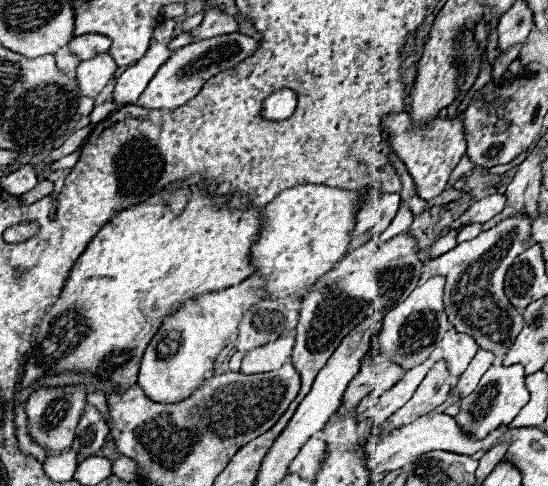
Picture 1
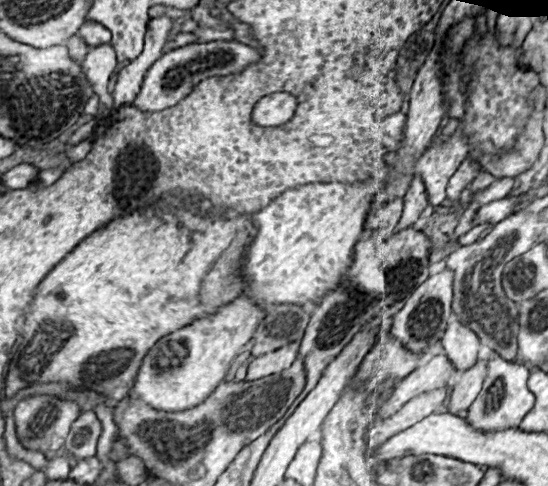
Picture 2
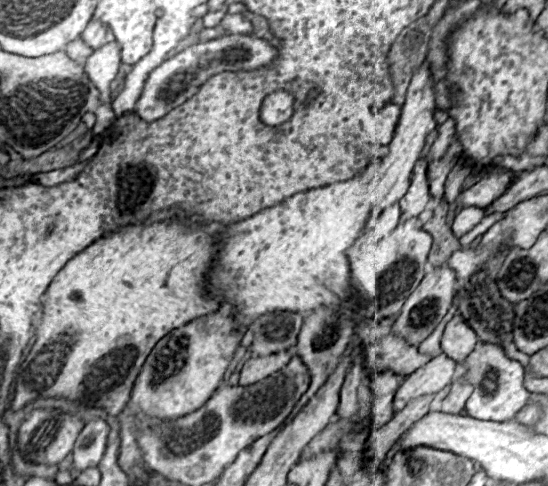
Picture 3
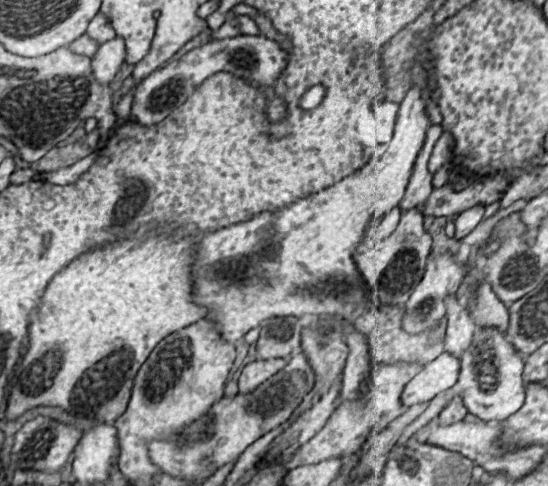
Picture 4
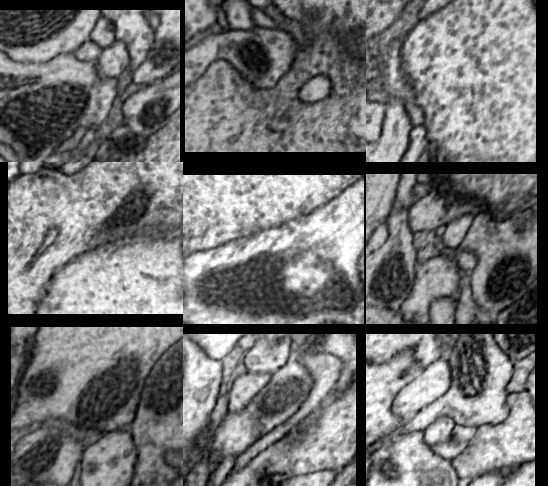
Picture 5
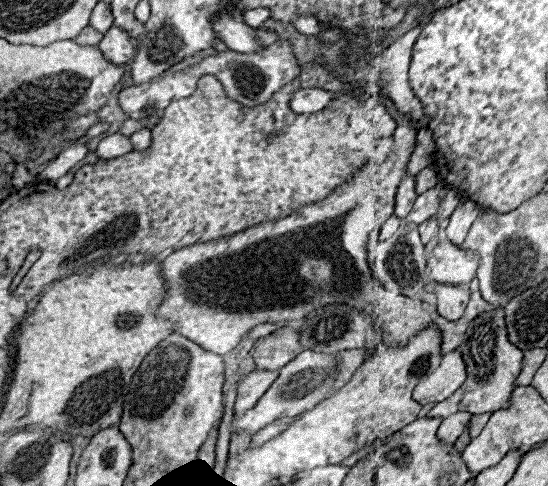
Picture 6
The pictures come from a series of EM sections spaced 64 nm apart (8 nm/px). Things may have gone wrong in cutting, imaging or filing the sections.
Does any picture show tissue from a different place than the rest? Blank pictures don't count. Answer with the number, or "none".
none

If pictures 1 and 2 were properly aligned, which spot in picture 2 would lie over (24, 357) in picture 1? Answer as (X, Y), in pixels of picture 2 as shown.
(9, 356)

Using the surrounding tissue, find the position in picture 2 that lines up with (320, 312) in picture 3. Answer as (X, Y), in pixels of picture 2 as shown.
(330, 308)

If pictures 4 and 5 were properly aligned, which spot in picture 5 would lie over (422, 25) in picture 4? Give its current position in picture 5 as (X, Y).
(409, 25)

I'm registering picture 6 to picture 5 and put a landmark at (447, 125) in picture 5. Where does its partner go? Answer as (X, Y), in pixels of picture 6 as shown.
(456, 126)

